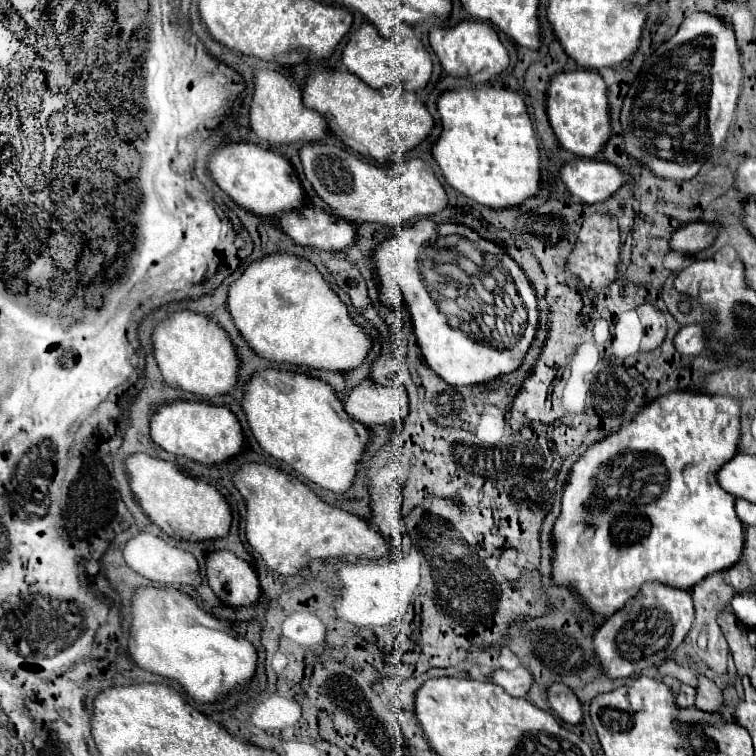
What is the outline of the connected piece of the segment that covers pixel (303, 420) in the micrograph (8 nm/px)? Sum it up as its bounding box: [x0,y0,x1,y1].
[242,369,370,493]

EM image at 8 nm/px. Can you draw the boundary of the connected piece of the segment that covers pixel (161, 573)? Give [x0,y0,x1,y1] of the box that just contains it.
[124,531,200,585]

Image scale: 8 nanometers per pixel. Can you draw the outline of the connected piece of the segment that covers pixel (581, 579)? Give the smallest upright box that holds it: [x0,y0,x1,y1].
[552,393,744,617]

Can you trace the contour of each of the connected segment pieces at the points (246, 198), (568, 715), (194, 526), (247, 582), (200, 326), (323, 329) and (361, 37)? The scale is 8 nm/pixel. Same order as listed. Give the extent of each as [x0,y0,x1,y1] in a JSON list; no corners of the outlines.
[[208,143,304,217],[548,685,582,723],[122,453,230,541],[206,551,260,607],[152,311,238,395],[226,253,370,373],[342,23,432,91]]

